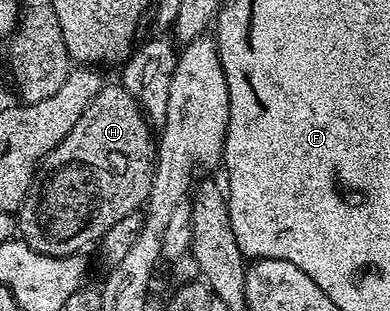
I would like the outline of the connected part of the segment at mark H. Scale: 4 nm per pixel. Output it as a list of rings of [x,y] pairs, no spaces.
[[[105,84],[94,95],[90,107],[82,111],[82,119],[70,127],[70,135],[44,156],[28,198],[18,210],[18,233],[36,253],[51,257],[70,257],[79,254],[87,245],[95,246],[101,237],[125,215],[137,212],[147,202],[152,186],[152,168],[156,166],[154,130],[136,100],[126,92],[123,84]]]

